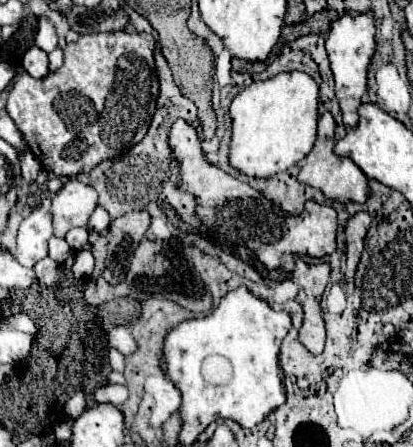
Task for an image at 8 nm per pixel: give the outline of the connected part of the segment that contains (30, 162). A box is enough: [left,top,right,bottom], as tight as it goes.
[17,150,41,184]

